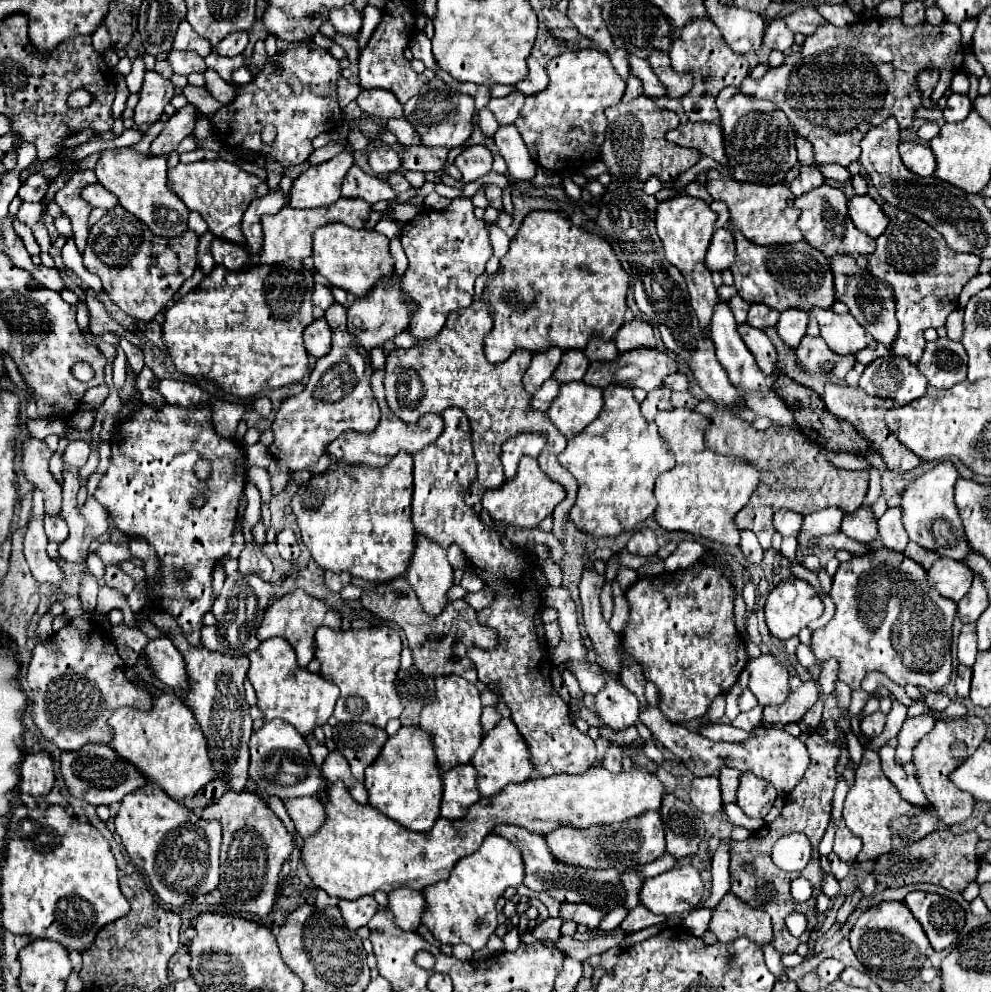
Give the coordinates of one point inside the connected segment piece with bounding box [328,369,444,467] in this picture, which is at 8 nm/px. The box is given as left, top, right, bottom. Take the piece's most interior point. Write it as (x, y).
(377, 448)

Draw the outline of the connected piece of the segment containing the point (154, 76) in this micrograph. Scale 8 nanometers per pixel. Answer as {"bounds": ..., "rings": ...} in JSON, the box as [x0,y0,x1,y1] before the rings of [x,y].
{"bounds":[134,71,176,123],"rings":[[[146,71],[142,89],[138,93],[138,105],[134,109],[134,123],[156,123],[164,111],[164,105],[170,103],[176,87],[170,79],[164,79],[156,71]]]}

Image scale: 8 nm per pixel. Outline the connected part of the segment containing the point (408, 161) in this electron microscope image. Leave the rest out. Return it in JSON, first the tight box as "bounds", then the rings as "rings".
{"bounds":[402,145,448,173],"rings":[[[412,145],[406,147],[402,157],[402,167],[412,171],[434,171],[440,173],[446,165],[448,149],[446,147],[424,147],[424,145]]]}

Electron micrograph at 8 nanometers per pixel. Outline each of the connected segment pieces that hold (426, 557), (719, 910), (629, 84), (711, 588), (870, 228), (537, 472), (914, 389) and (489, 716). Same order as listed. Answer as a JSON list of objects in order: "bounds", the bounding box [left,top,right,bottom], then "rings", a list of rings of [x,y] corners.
[{"bounds":[404,535,454,615],"rings":[[[416,535],[416,547],[404,577],[428,615],[438,615],[444,609],[446,591],[452,587],[454,571],[440,545]]]},{"bounds":[708,893,772,947],"rings":[[[726,893],[718,907],[712,911],[708,929],[722,943],[734,941],[738,937],[754,939],[754,943],[758,943],[760,947],[772,943],[772,927],[768,913],[748,907],[732,893]]]},{"bounds":[622,73,642,101],"rings":[[[630,73],[628,81],[626,81],[626,93],[624,93],[622,101],[630,101],[630,99],[634,99],[638,95],[642,95],[642,83],[640,83],[640,79],[636,79],[636,75]]]},{"bounds":[624,565,746,723],"rings":[[[694,565],[678,575],[660,575],[650,579],[638,579],[628,591],[630,621],[624,629],[624,647],[642,665],[644,677],[656,683],[660,691],[660,711],[668,721],[684,723],[706,715],[716,695],[726,693],[746,667],[746,649],[734,627],[734,587],[716,567]]]},{"bounds":[848,195,888,239],"rings":[[[856,195],[848,201],[848,215],[854,221],[854,225],[868,233],[872,239],[880,237],[888,227],[888,215],[880,209],[880,205],[870,199],[868,195]]]},{"bounds":[482,457,566,527],"rings":[[[532,457],[520,459],[520,467],[516,471],[516,479],[512,483],[504,483],[498,489],[492,489],[482,495],[482,505],[490,513],[490,517],[498,521],[506,521],[508,525],[518,525],[518,527],[536,527],[540,519],[546,515],[552,515],[552,509],[566,497],[564,489],[560,483],[554,483],[548,479],[548,475],[542,473],[540,465]]]},{"bounds":[860,355,928,405],"rings":[[[898,355],[872,361],[860,377],[860,387],[868,391],[868,395],[890,397],[898,405],[906,405],[922,397],[926,393],[926,385],[928,381],[918,367]]]},{"bounds":[482,707,500,733],"rings":[[[484,707],[484,711],[482,711],[482,727],[484,727],[484,733],[488,733],[498,721],[500,721],[500,715],[496,713],[496,709],[494,707]]]}]

